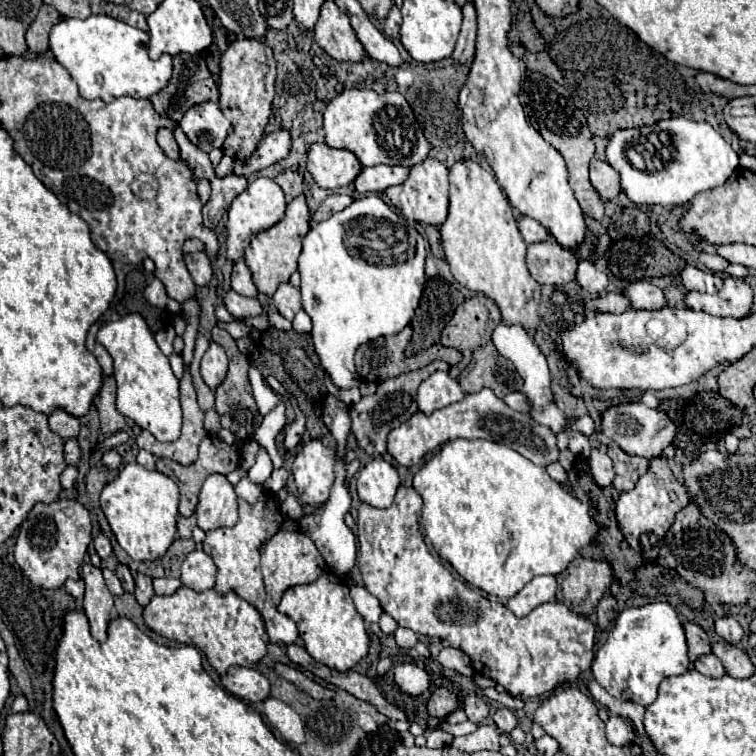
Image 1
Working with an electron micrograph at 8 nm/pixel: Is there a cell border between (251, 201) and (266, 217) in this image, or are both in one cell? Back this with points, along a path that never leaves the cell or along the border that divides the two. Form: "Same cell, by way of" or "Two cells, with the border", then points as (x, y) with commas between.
Same cell, by way of (262, 212)

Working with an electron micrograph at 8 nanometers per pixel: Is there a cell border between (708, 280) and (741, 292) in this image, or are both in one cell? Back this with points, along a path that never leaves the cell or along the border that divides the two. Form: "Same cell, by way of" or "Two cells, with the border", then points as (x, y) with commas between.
Two cells, with the border (686, 292), (701, 292), (708, 293), (708, 295), (713, 295), (713, 293), (717, 293), (723, 288), (725, 281), (724, 276)

